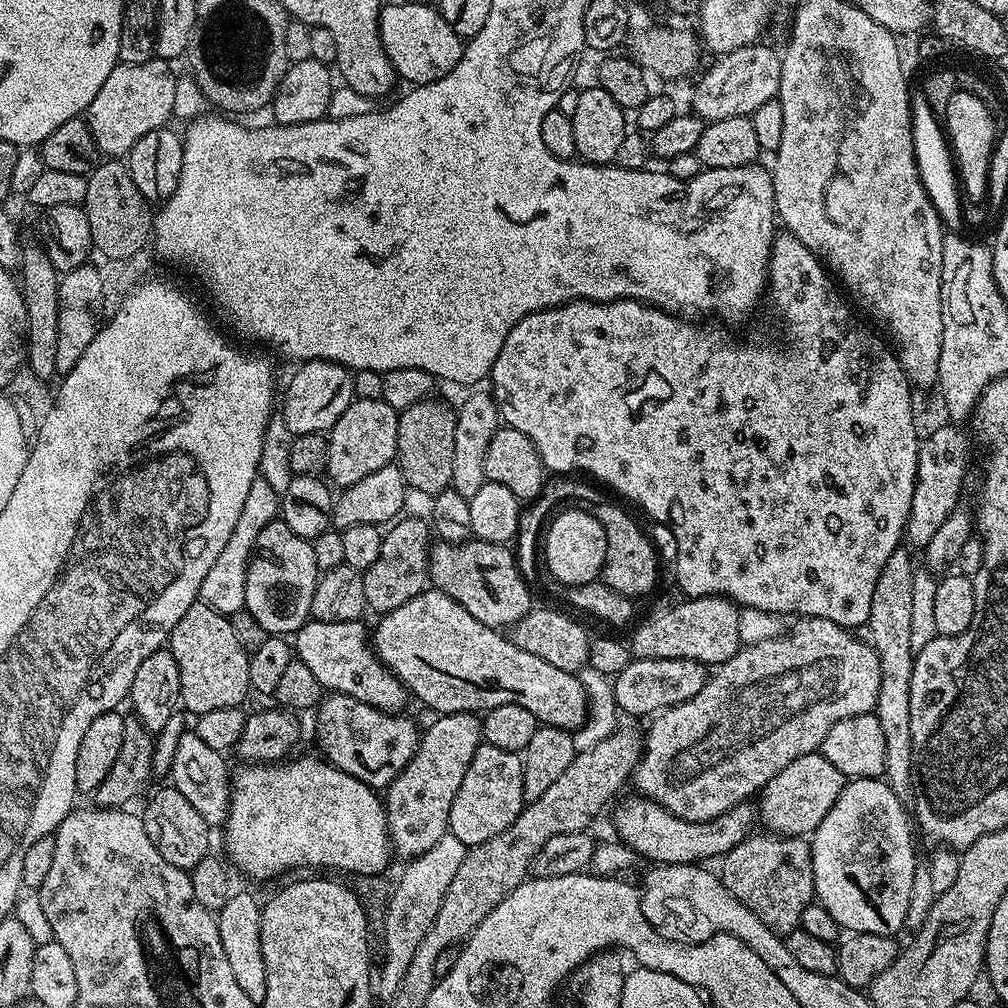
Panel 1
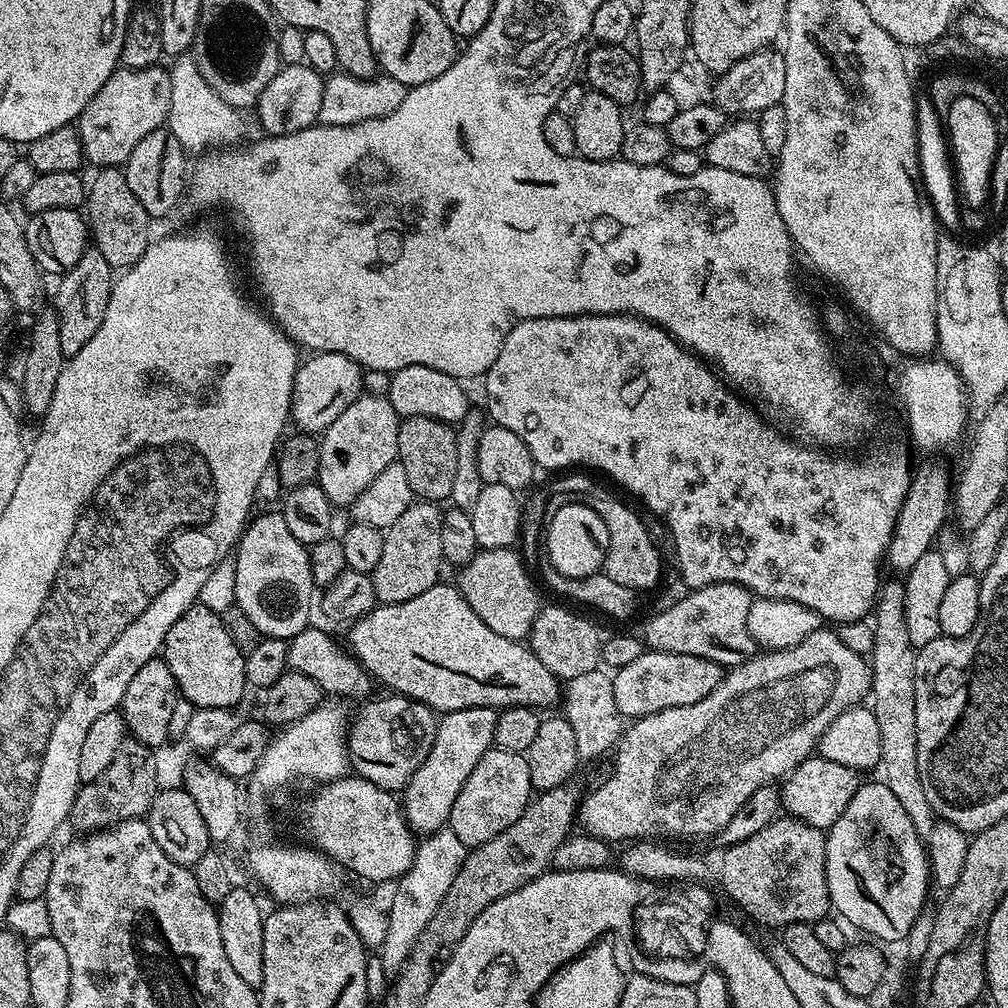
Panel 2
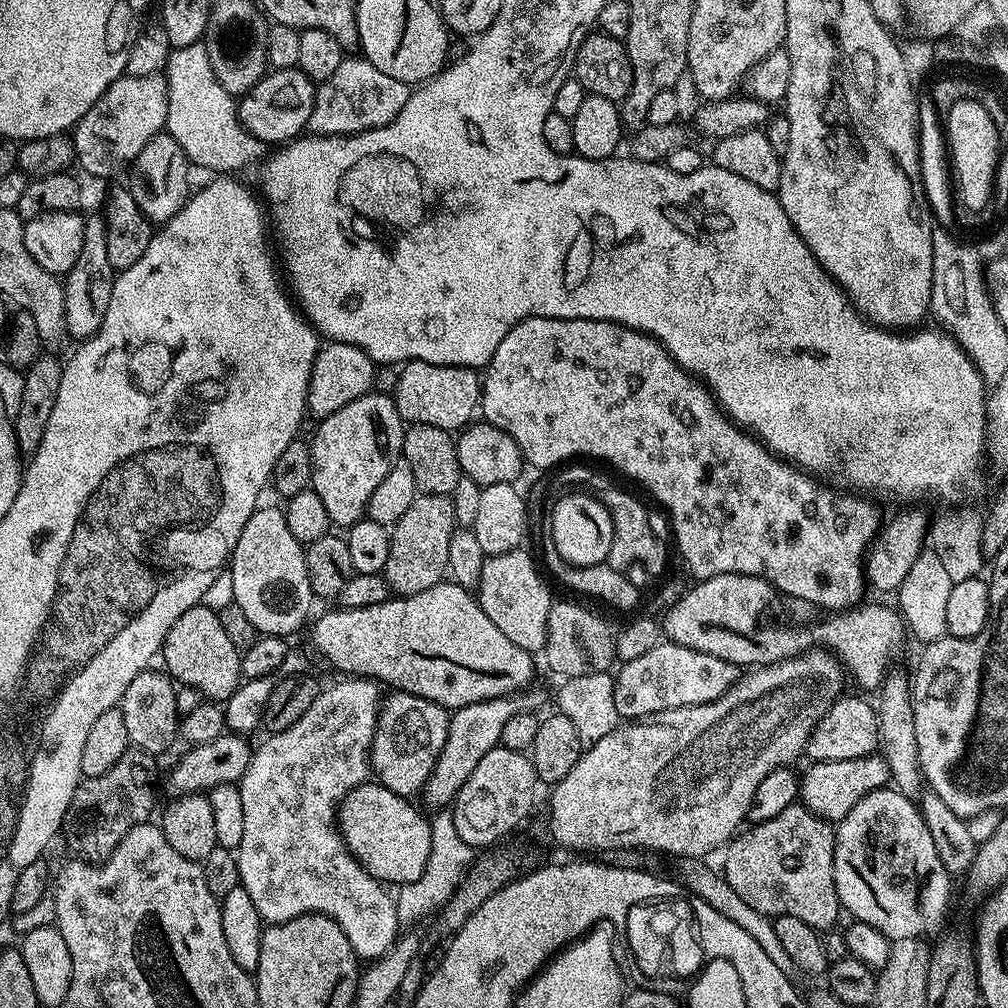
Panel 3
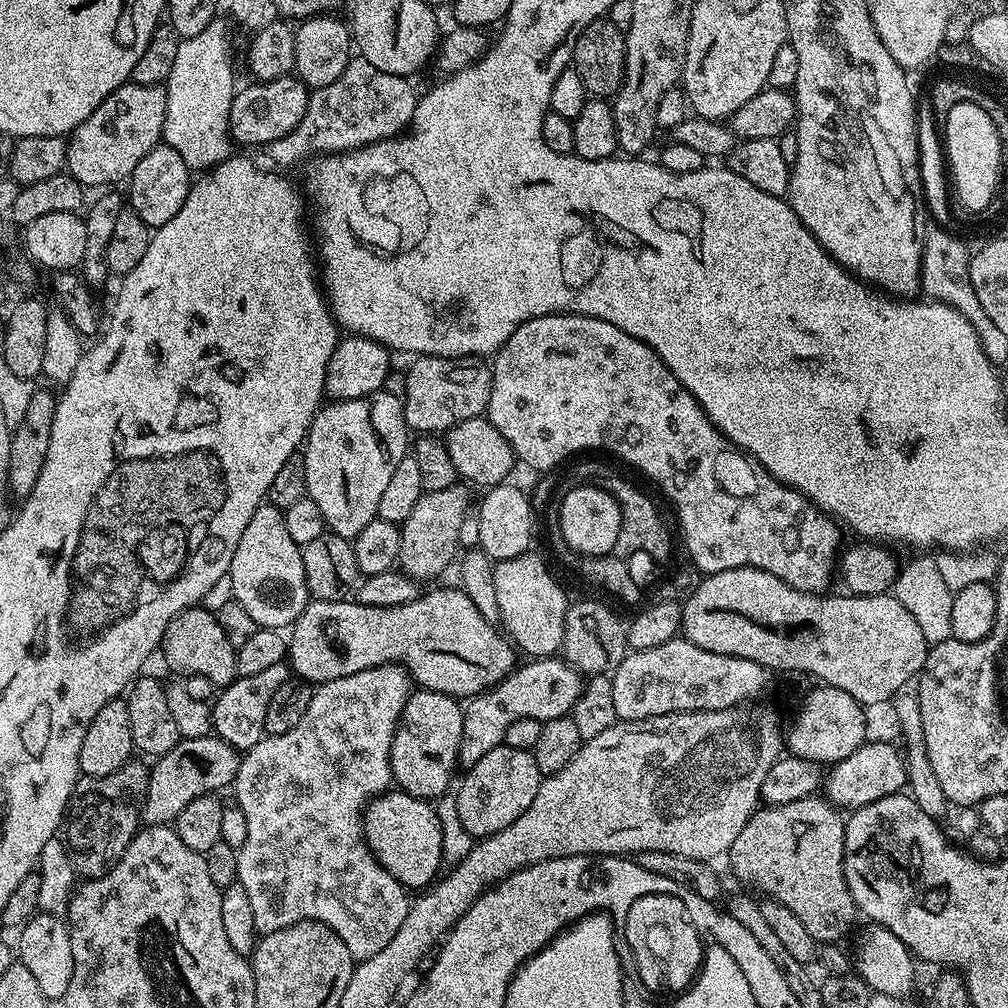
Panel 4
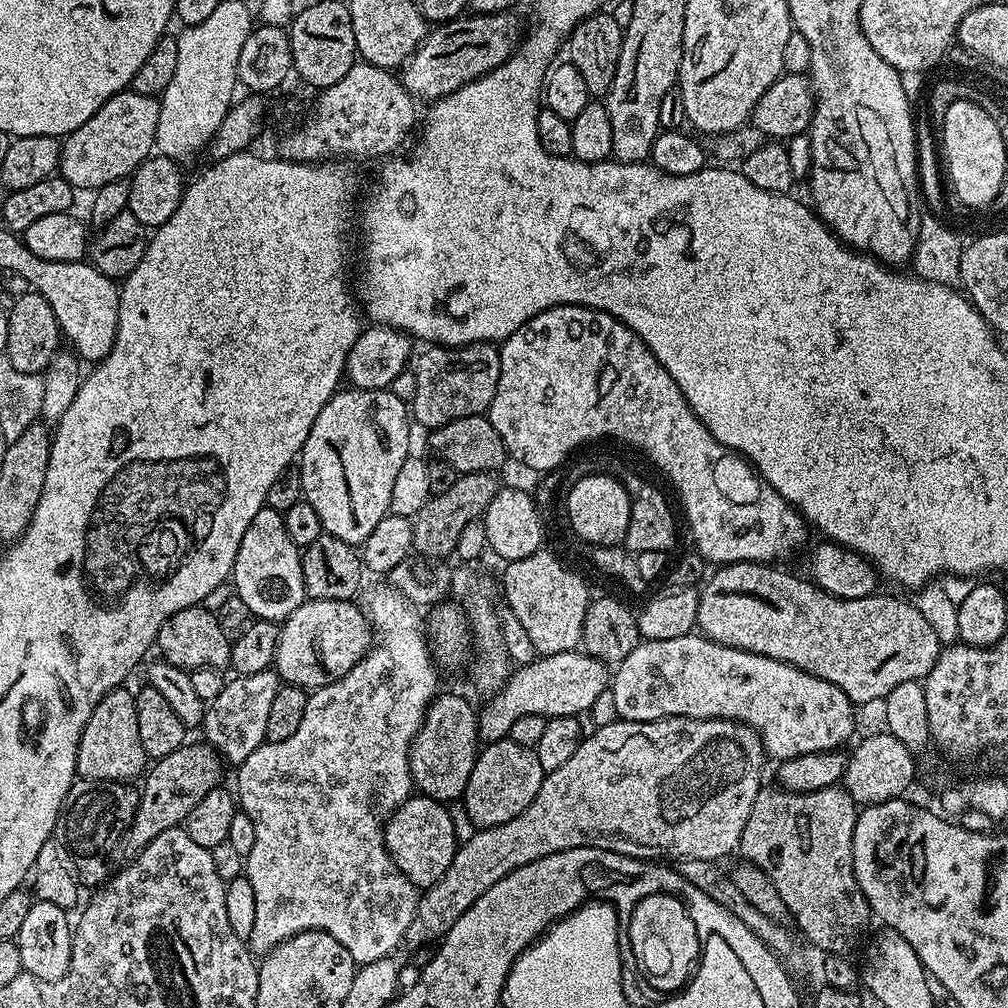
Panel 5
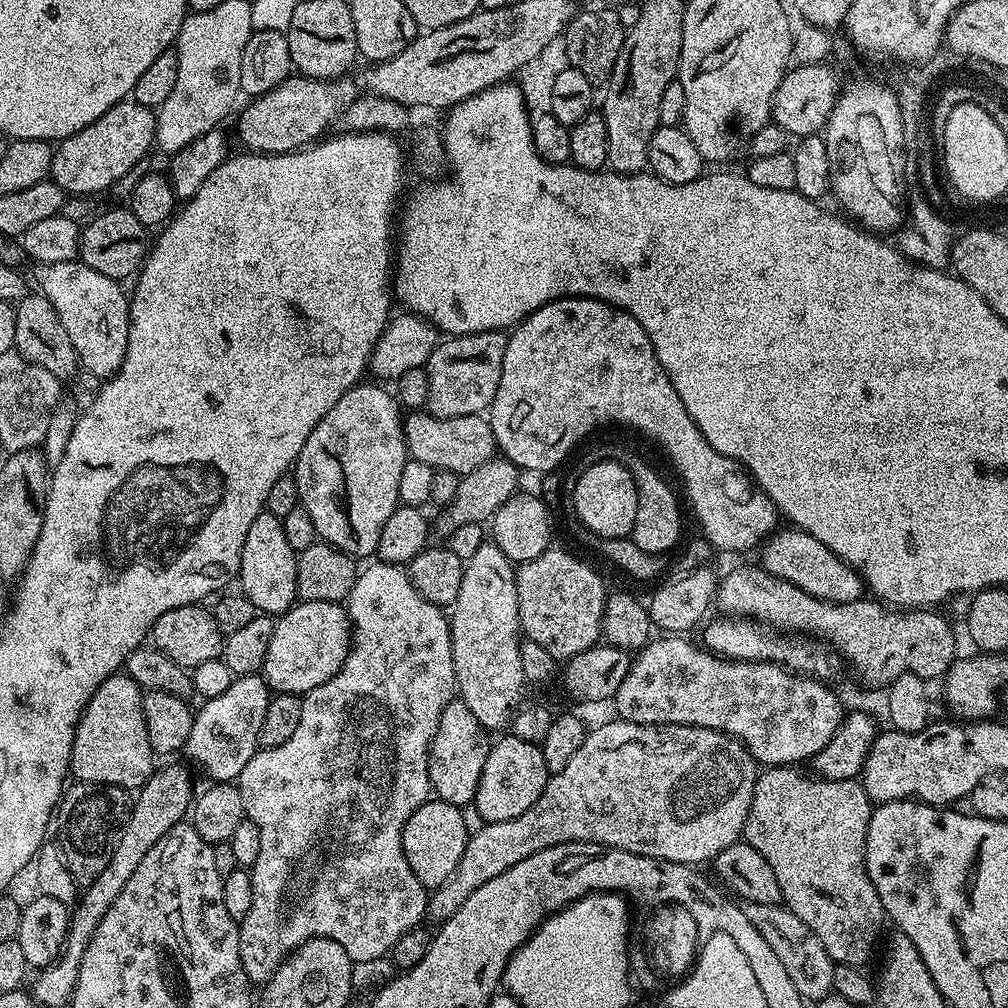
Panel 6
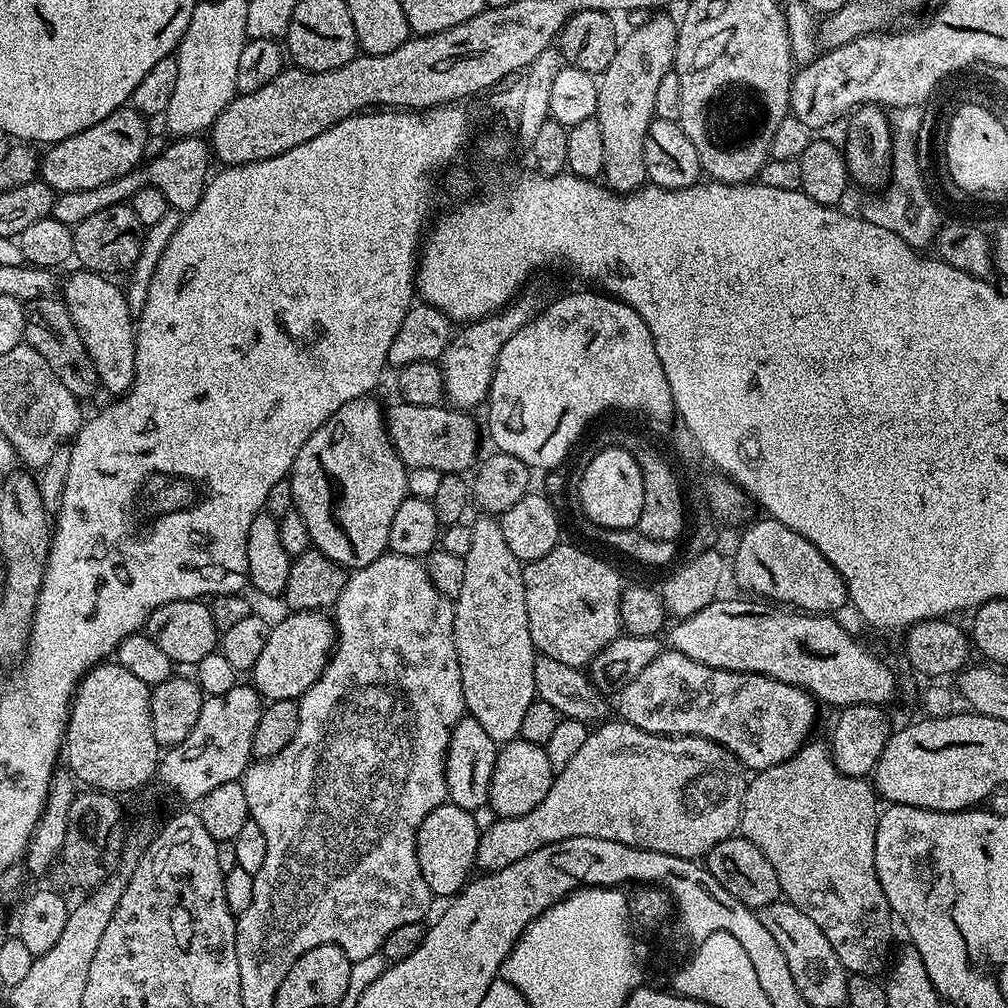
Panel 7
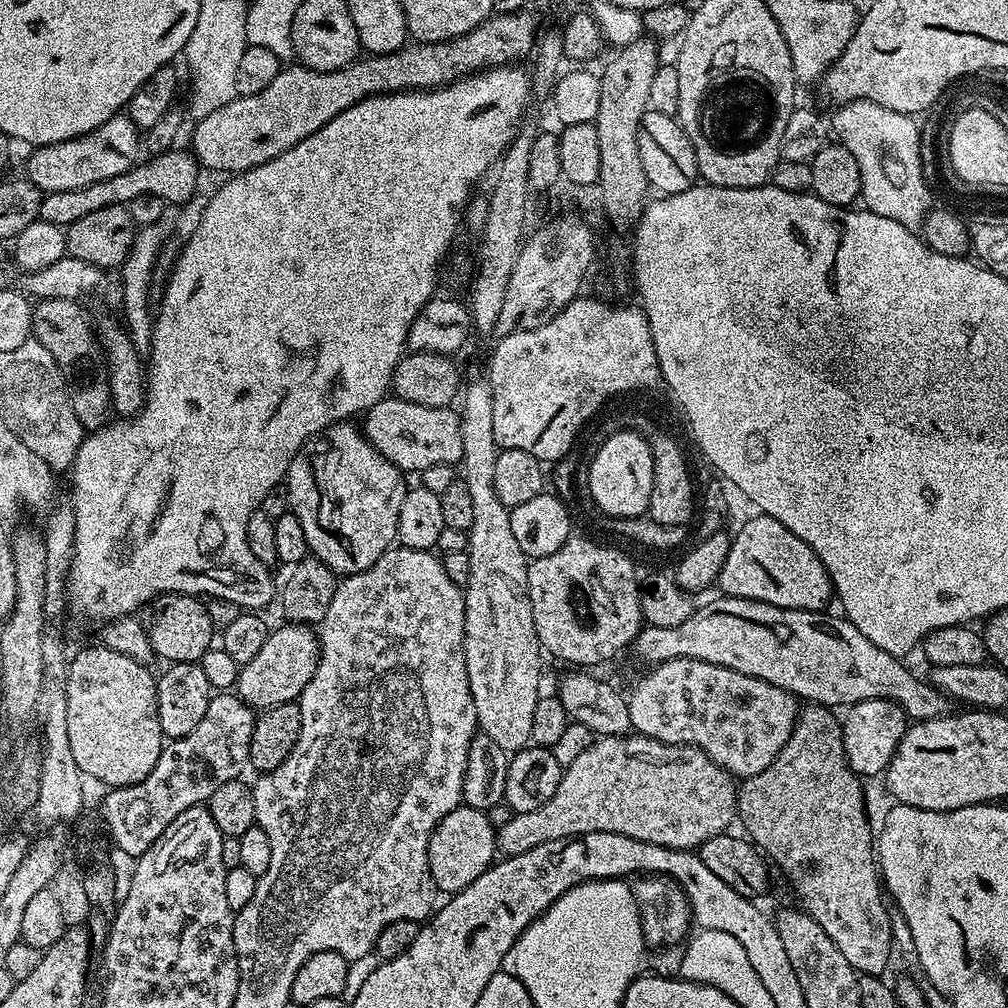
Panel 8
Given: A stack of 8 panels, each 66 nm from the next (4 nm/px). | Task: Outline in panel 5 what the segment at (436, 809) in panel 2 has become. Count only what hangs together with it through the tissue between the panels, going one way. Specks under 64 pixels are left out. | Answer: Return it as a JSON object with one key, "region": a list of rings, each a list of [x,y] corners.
{"region":[[[583,650],[540,656],[530,664],[521,664],[504,681],[497,692],[491,693],[488,705],[478,712],[479,739],[484,742],[503,740],[510,726],[526,714],[583,717],[591,713],[594,702],[610,688],[610,668],[603,660],[589,656]]]}

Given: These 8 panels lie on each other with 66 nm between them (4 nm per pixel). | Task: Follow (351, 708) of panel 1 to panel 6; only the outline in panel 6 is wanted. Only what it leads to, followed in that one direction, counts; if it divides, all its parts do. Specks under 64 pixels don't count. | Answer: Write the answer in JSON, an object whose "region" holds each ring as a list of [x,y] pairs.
{"region":[[[456,698],[447,704],[439,719],[439,728],[428,756],[428,776],[437,799],[459,808],[469,805],[475,799],[478,778],[481,777],[486,755],[492,745],[488,736],[487,729],[478,722],[464,701]]]}

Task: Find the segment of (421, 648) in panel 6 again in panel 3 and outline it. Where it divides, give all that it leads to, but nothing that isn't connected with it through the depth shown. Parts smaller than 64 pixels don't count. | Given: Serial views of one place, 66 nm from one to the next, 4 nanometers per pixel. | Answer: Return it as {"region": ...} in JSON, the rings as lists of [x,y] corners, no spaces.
{"region":[[[340,678],[333,688],[320,691],[318,698],[314,698],[314,706],[290,730],[271,733],[260,748],[258,744],[238,785],[242,794],[243,829],[242,842],[234,849],[241,885],[250,894],[265,925],[281,924],[308,912],[321,912],[342,926],[342,934],[346,934],[357,957],[364,962],[378,960],[390,951],[402,928],[395,895],[352,857],[338,827],[340,803],[350,790],[370,776],[369,752],[382,705],[380,691],[381,685],[374,680]]]}

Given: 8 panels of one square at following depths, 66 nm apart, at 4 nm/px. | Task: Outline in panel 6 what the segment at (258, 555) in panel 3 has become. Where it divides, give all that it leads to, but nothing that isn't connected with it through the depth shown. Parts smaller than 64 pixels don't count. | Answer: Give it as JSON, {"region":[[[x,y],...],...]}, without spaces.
{"region":[[[266,510],[254,518],[246,542],[242,542],[242,558],[238,573],[238,588],[243,595],[254,602],[254,606],[264,614],[283,614],[297,603],[296,557],[298,553],[286,542],[286,530],[282,530],[281,517]]]}

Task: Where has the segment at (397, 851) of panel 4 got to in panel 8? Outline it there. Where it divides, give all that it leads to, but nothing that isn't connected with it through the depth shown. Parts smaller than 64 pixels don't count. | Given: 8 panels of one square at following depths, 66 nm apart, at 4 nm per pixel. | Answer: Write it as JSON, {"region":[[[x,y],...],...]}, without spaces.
{"region":[[[461,806],[450,810],[442,822],[430,834],[428,843],[428,865],[437,889],[444,894],[461,892],[474,878],[492,867],[498,856],[496,829],[488,817],[487,811]]]}

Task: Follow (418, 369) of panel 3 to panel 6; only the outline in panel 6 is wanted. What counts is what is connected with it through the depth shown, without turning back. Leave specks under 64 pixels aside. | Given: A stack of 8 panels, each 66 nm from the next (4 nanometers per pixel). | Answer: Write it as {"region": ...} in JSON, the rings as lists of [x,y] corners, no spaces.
{"region":[[[503,331],[441,339],[426,365],[430,382],[427,411],[438,418],[462,418],[487,413],[494,402],[494,394],[498,394],[502,358],[507,345],[508,336]]]}

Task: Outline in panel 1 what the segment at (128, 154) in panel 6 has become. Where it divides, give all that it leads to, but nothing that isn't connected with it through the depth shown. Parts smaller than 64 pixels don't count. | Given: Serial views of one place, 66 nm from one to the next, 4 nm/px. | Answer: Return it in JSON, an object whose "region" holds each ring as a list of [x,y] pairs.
{"region":[[[153,58],[133,64],[117,62],[114,70],[110,70],[106,82],[102,82],[98,94],[94,94],[94,102],[90,102],[86,113],[94,142],[101,154],[108,158],[127,157],[138,138],[150,134],[150,130],[165,127],[173,119],[178,76],[172,73],[172,68],[169,61]]]}

